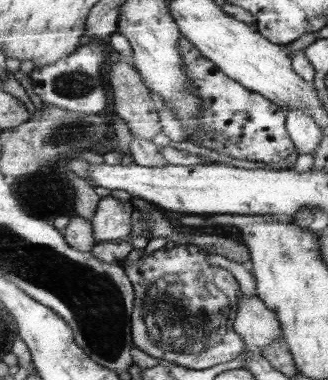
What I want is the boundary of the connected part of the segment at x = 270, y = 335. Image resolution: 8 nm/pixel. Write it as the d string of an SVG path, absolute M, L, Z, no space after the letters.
M256 295L243 298L237 310L234 327L235 331L244 339L246 345L255 347L255 349L267 347L272 341L281 341L282 339L282 329L277 314Z

